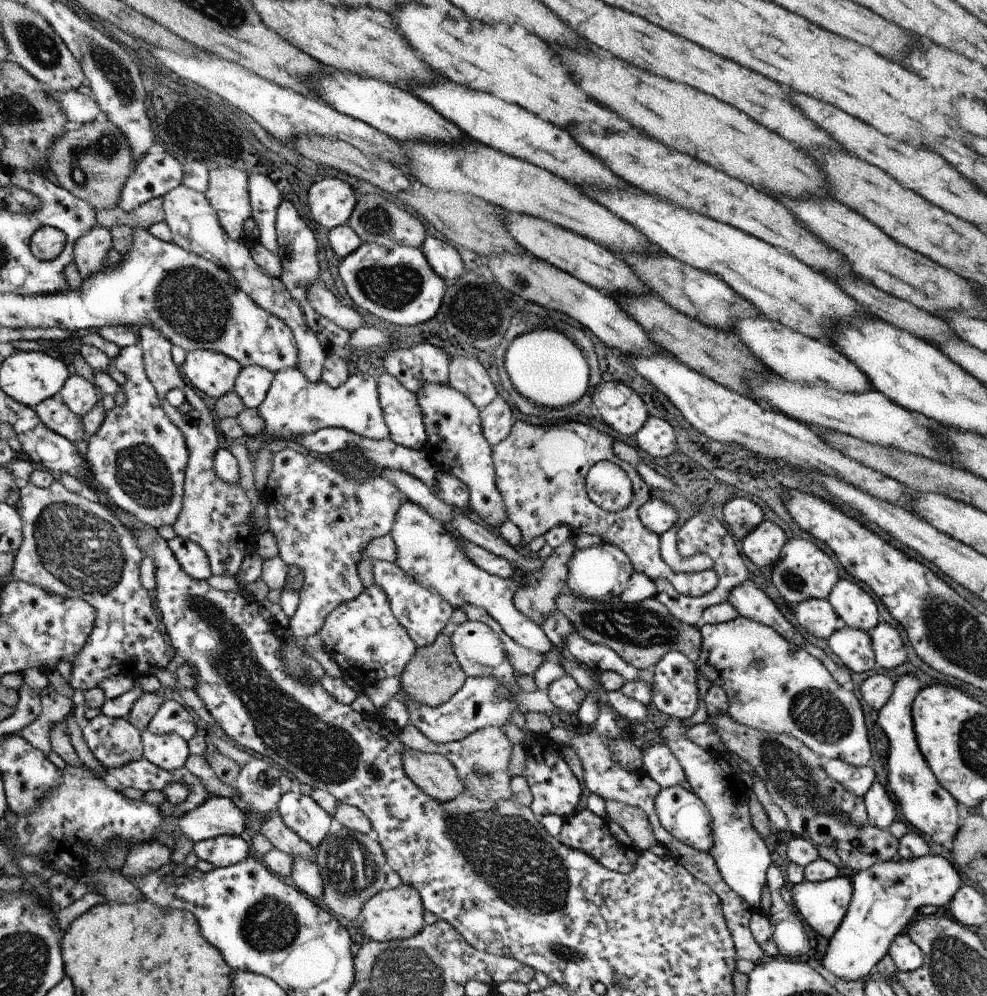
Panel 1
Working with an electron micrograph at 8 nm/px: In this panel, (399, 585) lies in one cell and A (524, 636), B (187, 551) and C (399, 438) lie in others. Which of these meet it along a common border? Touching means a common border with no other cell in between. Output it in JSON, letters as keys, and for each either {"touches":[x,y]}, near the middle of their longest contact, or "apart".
{"A":{"touches":[424,584]},"B":"apart","C":"apart"}

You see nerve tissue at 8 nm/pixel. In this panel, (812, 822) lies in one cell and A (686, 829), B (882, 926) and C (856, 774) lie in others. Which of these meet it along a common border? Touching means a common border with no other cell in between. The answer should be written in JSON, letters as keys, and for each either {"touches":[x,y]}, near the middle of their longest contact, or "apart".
{"A":"apart","B":{"touches":[876,863]},"C":{"touches":[837,782]}}

